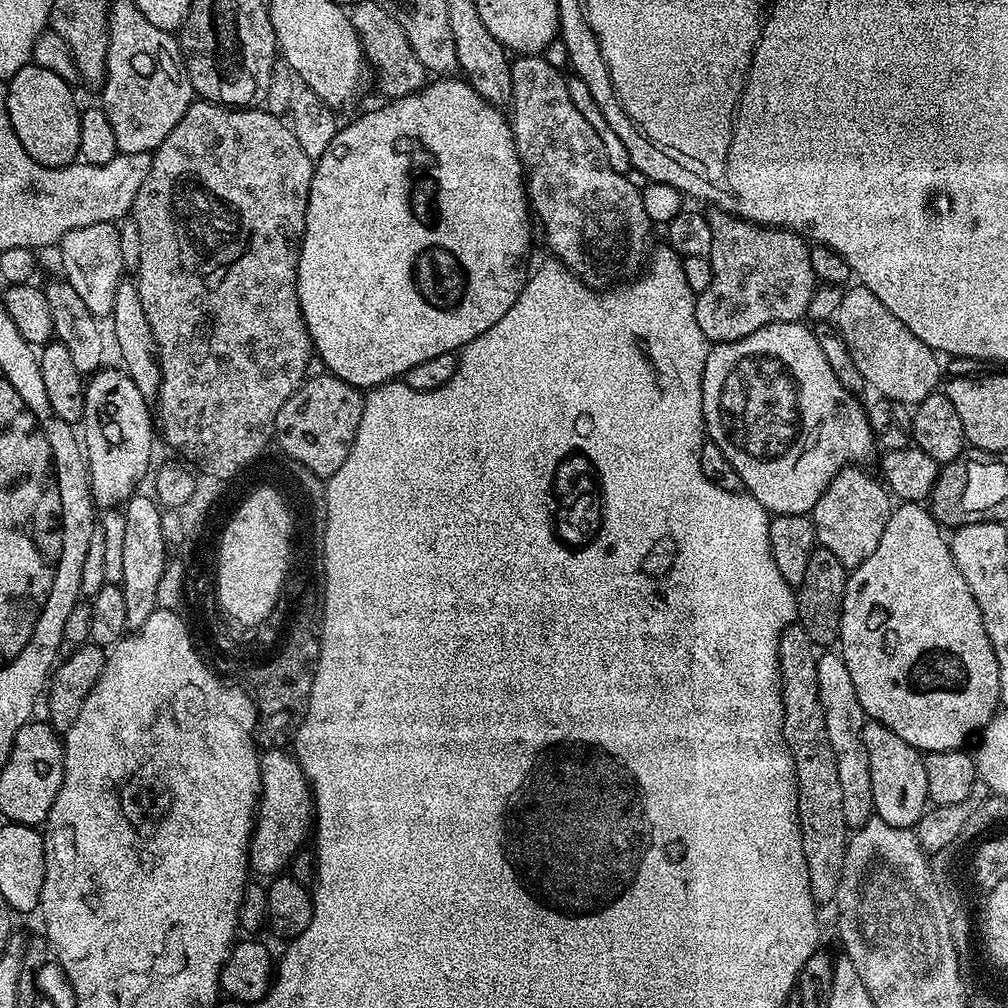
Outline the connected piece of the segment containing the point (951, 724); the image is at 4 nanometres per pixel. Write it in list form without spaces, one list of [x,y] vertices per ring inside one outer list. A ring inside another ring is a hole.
[[[900,502],[893,507],[892,516],[886,522],[886,530],[882,530],[882,539],[879,540],[874,554],[870,554],[866,562],[848,573],[846,594],[842,598],[842,622],[838,641],[840,657],[846,662],[846,670],[850,670],[850,679],[854,681],[854,690],[858,693],[858,702],[865,717],[894,730],[894,734],[898,734],[902,742],[910,742],[910,746],[919,748],[924,754],[938,750],[963,749],[972,732],[979,733],[1001,707],[998,658],[994,654],[994,646],[990,646],[986,626],[982,626],[982,610],[978,610],[978,602],[974,602],[974,594],[970,594],[970,586],[966,586],[966,578],[962,578],[962,570],[958,570],[958,562],[954,562],[949,541],[943,534],[945,535],[942,525],[923,503]]]

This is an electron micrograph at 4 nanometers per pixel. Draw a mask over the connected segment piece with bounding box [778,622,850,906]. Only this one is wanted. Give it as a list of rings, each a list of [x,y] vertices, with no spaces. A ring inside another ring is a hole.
[[[799,622],[788,624],[782,630],[782,634],[778,638],[778,666],[780,667],[780,693],[782,694],[782,706],[784,707],[784,741],[788,744],[788,749],[792,755],[792,761],[796,767],[796,789],[798,790],[798,814],[800,815],[800,829],[802,830],[802,850],[806,854],[806,870],[810,874],[810,890],[815,898],[817,905],[831,905],[836,899],[836,891],[838,890],[838,882],[842,874],[842,866],[846,858],[846,846],[848,845],[848,837],[850,829],[846,818],[842,818],[842,786],[838,783],[838,762],[834,750],[830,750],[830,738],[826,738],[826,718],[822,714],[822,702],[818,702],[818,659],[817,645],[813,644],[810,634],[806,634],[804,627]]]

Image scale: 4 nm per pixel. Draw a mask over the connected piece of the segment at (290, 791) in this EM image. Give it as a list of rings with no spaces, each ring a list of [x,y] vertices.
[[[269,748],[260,752],[260,802],[256,805],[256,826],[252,830],[250,845],[250,868],[253,873],[267,878],[275,878],[300,852],[304,843],[309,843],[314,832],[314,805],[312,786],[308,783],[302,766],[295,755],[284,748]]]

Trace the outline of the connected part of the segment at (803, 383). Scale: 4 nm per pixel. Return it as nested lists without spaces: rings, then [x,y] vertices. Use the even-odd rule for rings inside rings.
[[[793,322],[791,324],[767,324],[762,326],[762,330],[754,330],[754,334],[746,334],[746,338],[735,340],[734,342],[726,342],[725,344],[712,344],[708,349],[708,357],[706,358],[706,366],[702,374],[702,414],[704,415],[704,426],[706,429],[707,439],[714,441],[718,446],[718,450],[722,450],[722,454],[726,454],[726,458],[730,458],[730,466],[734,466],[734,470],[738,470],[738,474],[742,478],[744,487],[748,495],[754,497],[762,507],[768,509],[769,513],[780,515],[805,515],[811,513],[812,507],[818,502],[818,498],[822,498],[822,494],[828,489],[828,483],[833,480],[843,468],[849,466],[860,466],[865,462],[864,459],[871,454],[872,451],[877,451],[878,445],[876,439],[872,437],[870,430],[870,422],[865,405],[859,404],[857,397],[846,390],[846,386],[842,386],[842,382],[838,382],[838,378],[834,378],[834,370],[830,370],[830,362],[826,362],[826,354],[822,354],[822,346],[818,346],[818,338],[815,331],[807,323]]]

